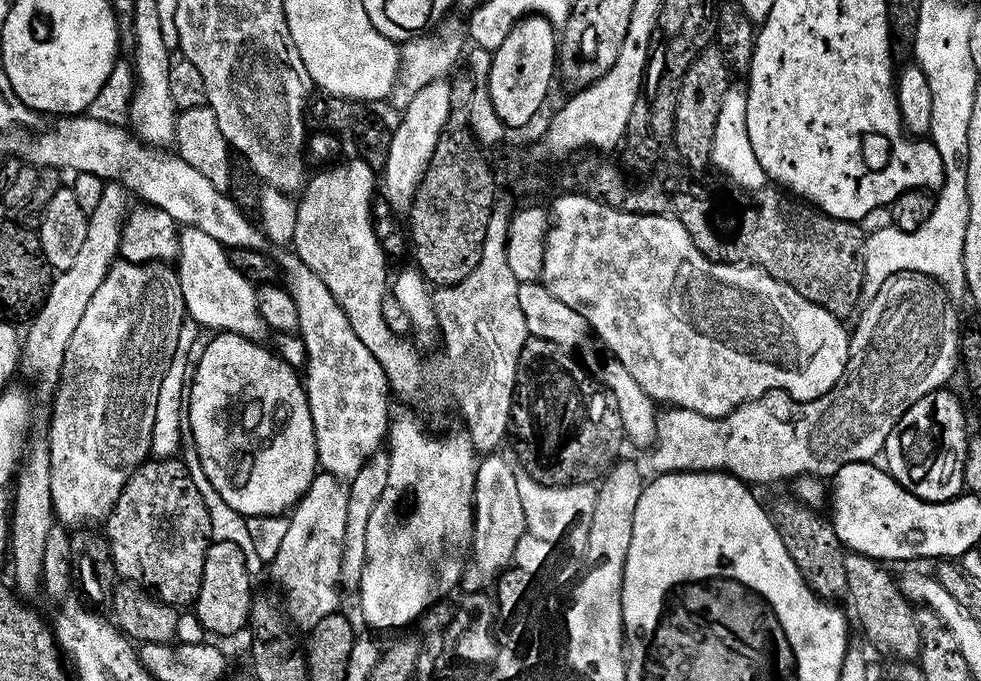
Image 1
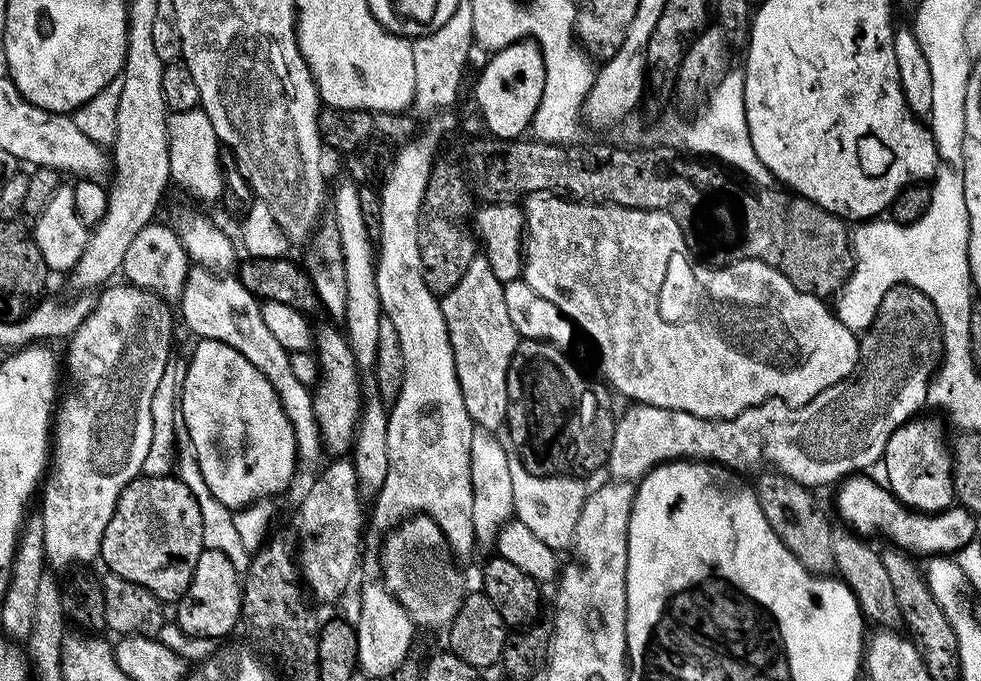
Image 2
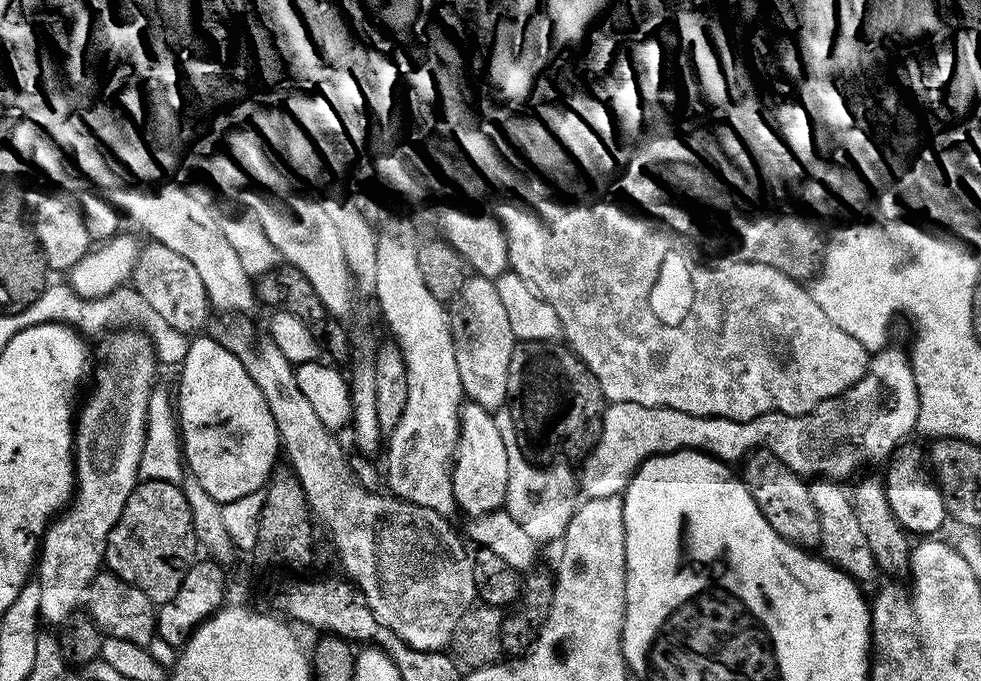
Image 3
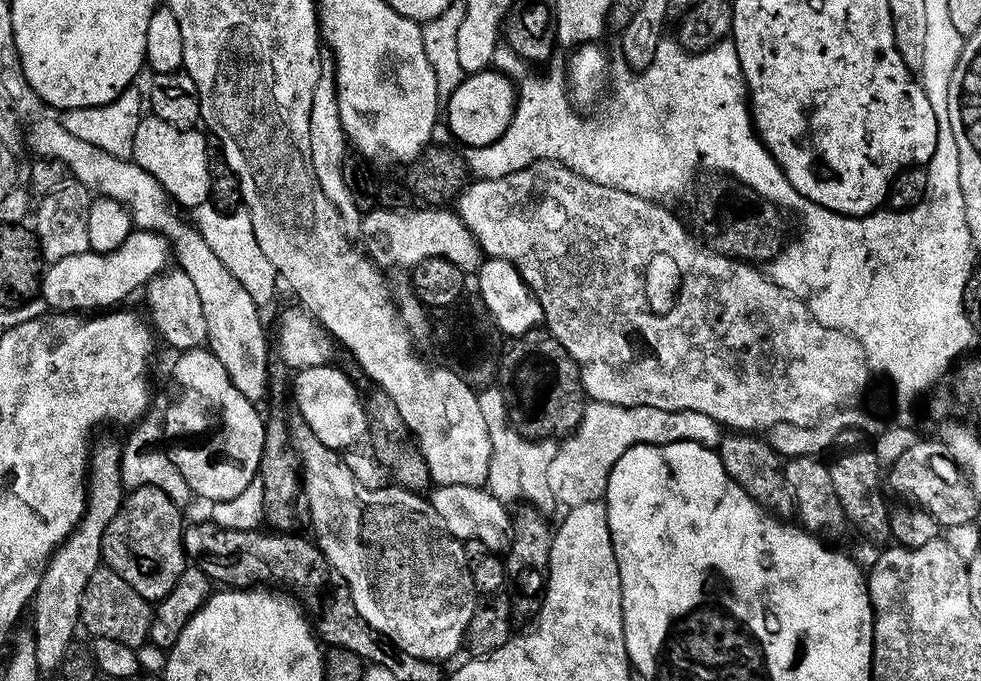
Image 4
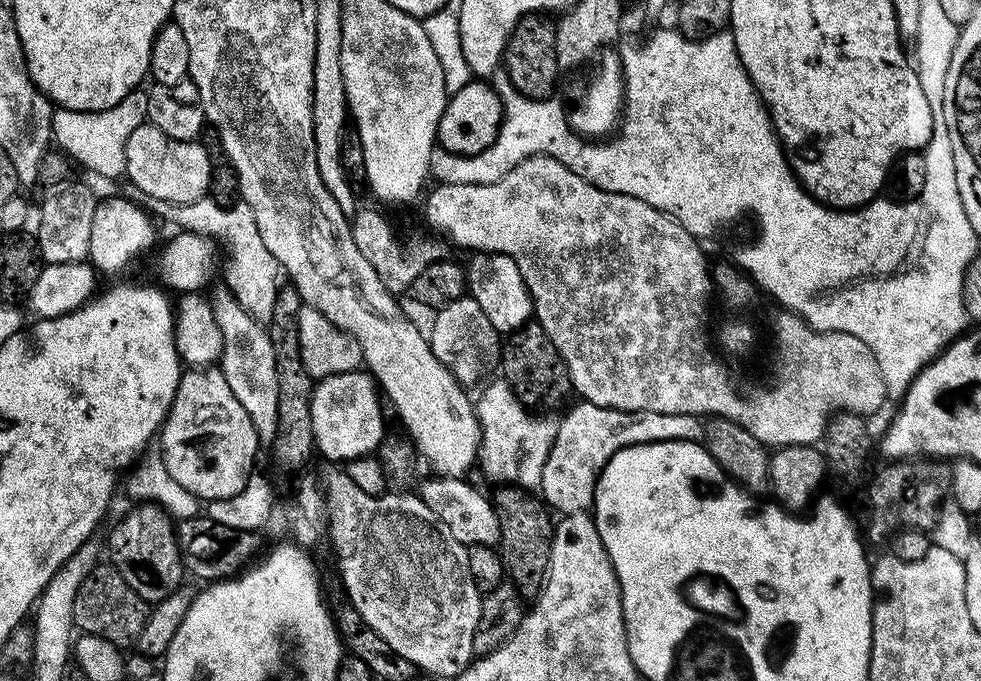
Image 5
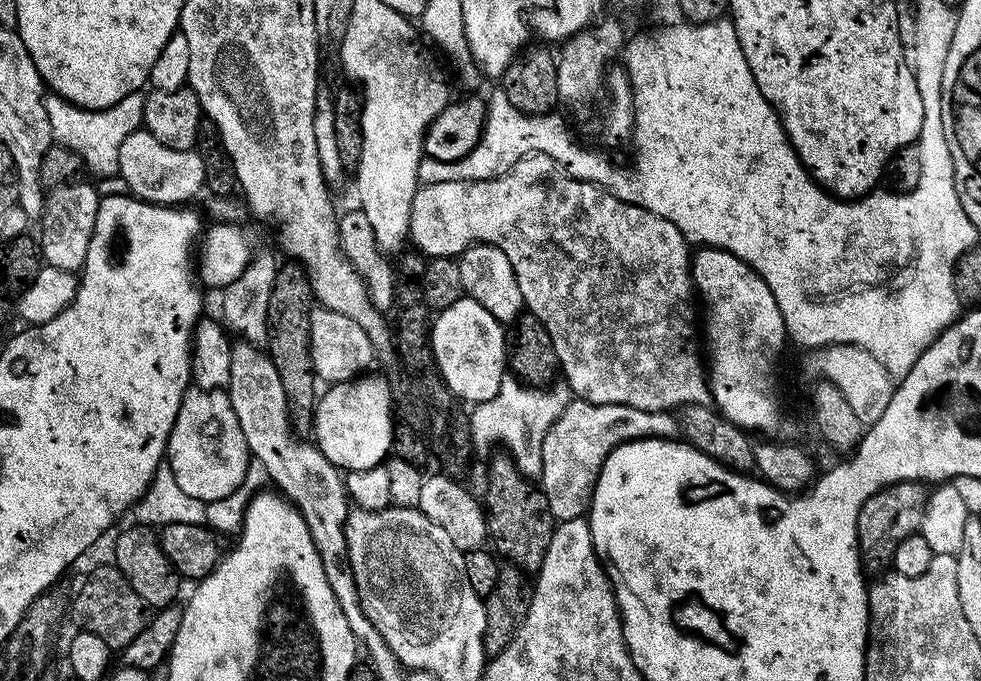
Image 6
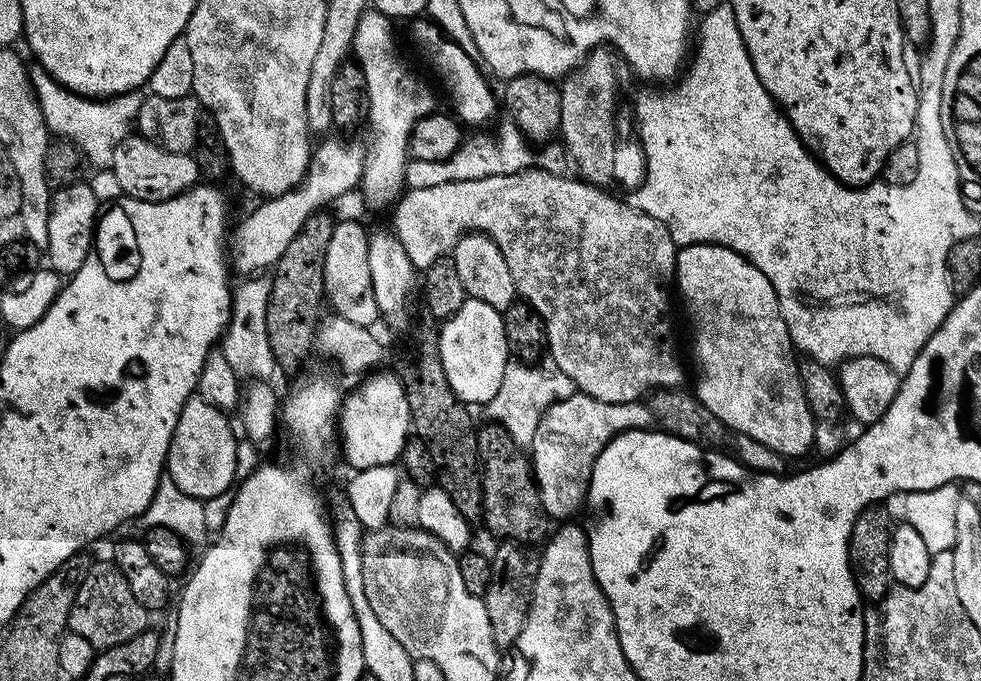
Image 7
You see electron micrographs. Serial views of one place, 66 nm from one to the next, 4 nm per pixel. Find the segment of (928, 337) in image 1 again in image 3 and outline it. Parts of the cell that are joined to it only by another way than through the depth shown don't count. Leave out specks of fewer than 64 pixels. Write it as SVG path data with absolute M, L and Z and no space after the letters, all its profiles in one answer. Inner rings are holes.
M885 346L875 353L869 359L868 369L866 374L861 380L854 386L850 386L840 396L834 398L826 398L816 407L812 412L808 412L805 416L787 416L781 412L768 412L764 416L759 416L753 420L727 420L721 416L695 416L694 414L686 414L682 410L674 410L673 408L651 408L650 406L642 406L638 402L618 402L617 404L609 403L604 409L604 416L601 420L600 437L596 441L595 447L592 451L583 459L584 464L580 472L580 488L583 492L582 496L587 499L604 498L617 496L623 493L624 489L628 487L628 483L632 481L632 476L636 473L637 468L644 463L645 460L649 460L651 456L663 456L665 452L682 452L685 450L691 450L694 452L706 452L709 457L717 460L723 460L725 462L743 461L745 455L757 448L768 448L779 458L782 462L786 462L786 466L790 466L790 470L794 470L802 477L805 478L844 478L840 476L848 476L855 468L860 468L863 464L868 464L871 460L881 460L881 462L887 461L891 453L895 452L898 445L901 442L907 441L911 432L914 432L916 428L916 419L918 418L918 410L920 409L920 403L918 402L918 390L916 389L916 383L914 382L914 374L912 373L912 361L909 353L904 352L900 348L892 348L893 346Z

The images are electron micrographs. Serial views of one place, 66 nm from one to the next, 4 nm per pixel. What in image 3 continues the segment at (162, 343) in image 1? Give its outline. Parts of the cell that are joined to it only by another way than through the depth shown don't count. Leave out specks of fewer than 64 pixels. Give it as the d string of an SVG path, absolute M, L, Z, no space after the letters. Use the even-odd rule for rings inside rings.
M128 330L109 331L100 341L100 365L97 368L95 365L94 368L96 389L89 394L88 401L81 408L79 405L78 415L74 420L74 495L70 506L65 507L49 524L38 549L38 579L42 596L40 618L45 625L63 625L77 611L76 603L85 599L90 582L104 564L104 551L110 530L114 530L130 494L137 486L140 474L148 403L157 383L158 361L155 348L147 336L133 334Z

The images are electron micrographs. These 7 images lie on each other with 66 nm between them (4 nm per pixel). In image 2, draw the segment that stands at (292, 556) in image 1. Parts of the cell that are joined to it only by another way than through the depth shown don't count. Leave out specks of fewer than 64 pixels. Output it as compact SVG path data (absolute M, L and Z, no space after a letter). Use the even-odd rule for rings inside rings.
M336 458L322 472L322 474L311 484L305 494L298 516L296 526L298 528L298 566L301 577L309 591L320 600L330 602L345 592L354 572L360 550L360 538L362 536L362 524L366 522L366 514L362 512L362 493L357 482L357 472L351 459Z

